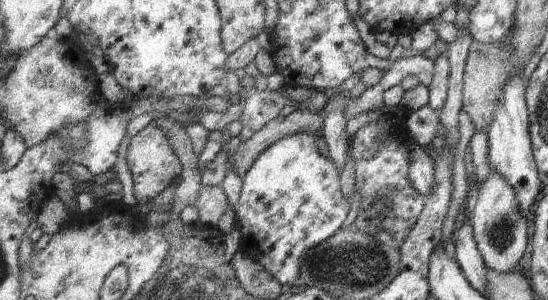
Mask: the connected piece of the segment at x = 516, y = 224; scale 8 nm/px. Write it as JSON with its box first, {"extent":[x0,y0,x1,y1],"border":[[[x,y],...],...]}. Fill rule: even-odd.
{"extent":[468,171,529,273],"border":[[[496,171],[488,173],[488,177],[477,186],[477,191],[476,203],[472,207],[472,212],[468,214],[473,240],[485,267],[498,273],[517,269],[517,263],[520,261],[520,257],[526,249],[526,241],[528,241],[526,227],[529,217],[518,213],[518,205],[516,205],[512,187]]]}

